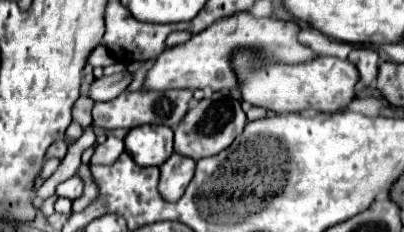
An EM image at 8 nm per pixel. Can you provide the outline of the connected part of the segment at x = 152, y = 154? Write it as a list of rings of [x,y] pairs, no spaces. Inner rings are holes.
[[[138,126],[124,138],[126,152],[138,166],[160,166],[172,156],[172,130],[168,126]]]

